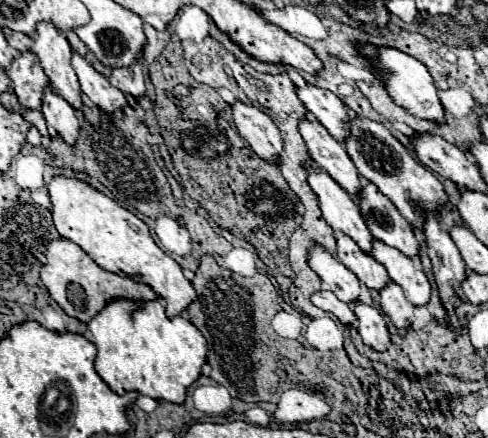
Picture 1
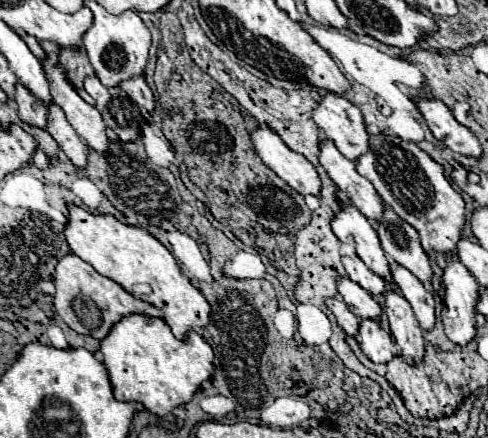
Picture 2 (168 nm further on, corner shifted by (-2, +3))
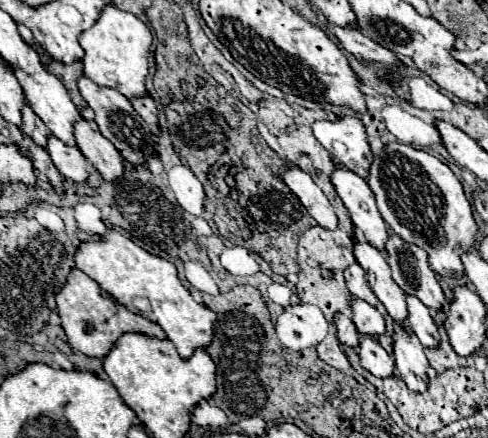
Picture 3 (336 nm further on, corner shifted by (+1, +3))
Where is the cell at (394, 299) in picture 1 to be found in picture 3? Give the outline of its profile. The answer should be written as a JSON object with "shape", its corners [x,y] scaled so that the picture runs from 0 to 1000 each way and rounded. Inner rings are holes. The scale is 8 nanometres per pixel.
{"shape":[[[822,742],[814,747],[805,779],[814,856],[846,897],[871,897],[879,884],[879,829],[867,806],[867,788],[850,765],[830,760]]]}

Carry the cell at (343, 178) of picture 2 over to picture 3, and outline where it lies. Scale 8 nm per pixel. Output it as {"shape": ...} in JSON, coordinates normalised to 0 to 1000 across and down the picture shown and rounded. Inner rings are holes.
{"shape":[[[703,381],[682,390],[678,418],[686,422],[686,436],[707,463],[719,505],[736,523],[736,532],[752,546],[752,555],[789,578],[789,550],[797,532],[785,495],[777,491],[777,477],[768,473],[768,445],[756,422],[736,400]]]}

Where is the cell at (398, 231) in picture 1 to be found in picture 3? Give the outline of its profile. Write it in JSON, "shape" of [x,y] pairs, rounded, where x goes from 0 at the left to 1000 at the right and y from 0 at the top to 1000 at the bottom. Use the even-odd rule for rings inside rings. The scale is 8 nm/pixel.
{"shape":[[[797,537],[789,573],[805,637],[834,674],[855,678],[871,701],[887,710],[912,701],[908,660],[879,610],[875,578],[863,564],[826,555],[818,537]]]}

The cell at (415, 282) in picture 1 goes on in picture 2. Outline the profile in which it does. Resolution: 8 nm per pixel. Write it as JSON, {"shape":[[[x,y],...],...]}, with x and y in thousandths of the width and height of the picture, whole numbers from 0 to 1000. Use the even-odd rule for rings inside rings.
{"shape":[[[803,600],[799,619],[803,619],[803,642],[820,655],[828,678],[844,696],[844,705],[861,733],[861,747],[873,756],[885,751],[889,747],[889,678],[885,678],[885,669],[832,610]]]}

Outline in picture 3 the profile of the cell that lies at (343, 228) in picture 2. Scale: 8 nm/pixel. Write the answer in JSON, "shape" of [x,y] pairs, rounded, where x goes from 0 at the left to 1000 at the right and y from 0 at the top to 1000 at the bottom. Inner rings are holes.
{"shape":[[[748,550],[727,555],[727,587],[732,587],[732,600],[748,619],[756,655],[764,660],[773,683],[789,696],[801,728],[809,737],[826,737],[838,719],[830,674],[826,674],[826,664],[818,664],[818,651],[805,642],[801,614],[797,614],[789,587]]]}

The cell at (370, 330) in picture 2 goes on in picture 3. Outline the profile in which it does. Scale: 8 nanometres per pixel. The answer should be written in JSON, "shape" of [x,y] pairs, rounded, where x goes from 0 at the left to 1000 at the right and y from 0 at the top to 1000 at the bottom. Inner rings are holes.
{"shape":[[[744,765],[732,806],[736,806],[744,842],[752,842],[756,852],[764,852],[768,861],[785,865],[785,861],[801,861],[805,856],[809,829],[793,811],[793,801],[777,788],[773,774],[760,774],[756,765]]]}

